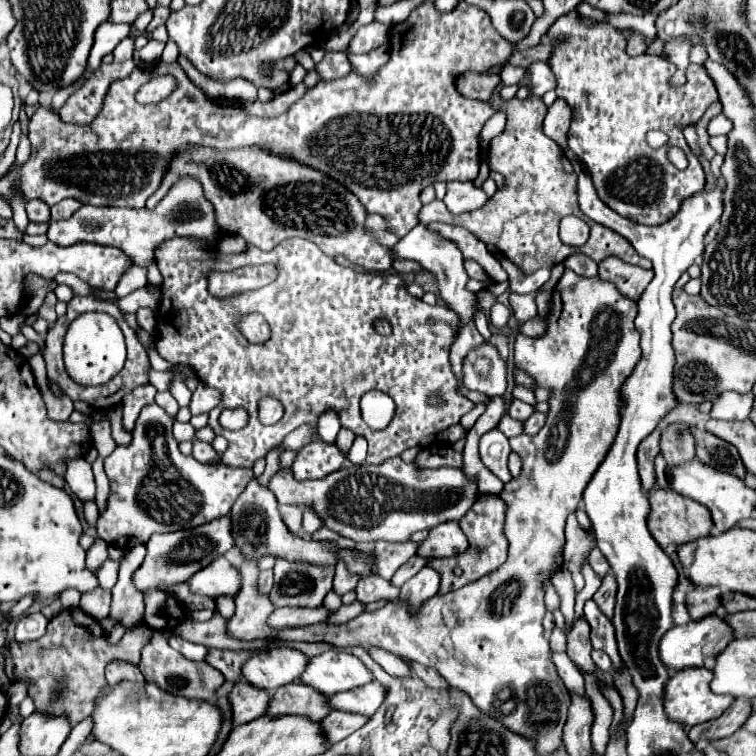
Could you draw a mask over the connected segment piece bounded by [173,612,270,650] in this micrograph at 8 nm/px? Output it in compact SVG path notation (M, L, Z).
M215 612L215 616L209 622L195 622L186 619L177 626L173 633L181 636L190 642L199 642L203 646L213 646L213 648L229 648L229 650L262 649L269 640L244 641L235 640L225 634L225 618Z

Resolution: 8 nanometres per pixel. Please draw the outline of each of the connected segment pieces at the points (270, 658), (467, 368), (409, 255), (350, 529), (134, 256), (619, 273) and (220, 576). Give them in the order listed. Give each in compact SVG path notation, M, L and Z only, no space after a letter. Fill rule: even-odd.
M271 646L251 656L243 666L243 676L261 688L275 690L297 680L307 668L309 658L291 646Z
M483 342L463 358L461 384L467 390L477 390L491 398L503 396L507 390L507 362L499 356L495 346Z
M417 224L403 240L399 240L395 246L393 246L393 252L395 252L395 258L405 258L405 260L413 260L417 264L421 264L425 270L429 270L435 278L437 278L437 284L439 284L439 292L441 292L441 298L443 302L459 312L459 318L463 318L463 324L467 324L473 316L475 316L475 302L477 302L477 296L473 292L469 292L465 288L469 276L463 268L463 254L461 250L457 248L455 242L439 236L437 232L433 232L427 224Z
M399 456L383 464L347 466L319 480L297 482L291 468L271 476L269 488L279 504L297 504L313 508L329 530L335 530L357 542L391 540L403 542L413 532L435 528L437 524L459 520L477 500L475 482L469 482L459 468L419 468L403 462Z
M185 176L171 188L171 192L157 204L155 210L135 210L135 208L97 208L97 206L81 206L69 220L49 222L47 238L59 246L73 246L77 242L95 242L107 244L123 250L137 266L145 266L147 278L151 284L161 286L163 278L161 272L155 270L153 252L155 248L177 236L199 238L203 242L217 242L217 228L215 228L215 210L211 202L203 196L203 188L199 188L197 180Z
M611 258L599 264L599 278L613 282L619 288L619 292L623 292L627 298L636 302L642 294L640 292L645 290L653 276L652 269L623 264L619 258Z
M217 558L209 566L195 572L187 580L187 584L193 594L201 594L201 596L209 596L209 598L217 598L223 594L235 596L241 588L235 566L231 566L225 558Z

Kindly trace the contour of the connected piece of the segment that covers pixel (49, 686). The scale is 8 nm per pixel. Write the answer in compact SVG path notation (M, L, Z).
M69 608L49 622L43 638L35 642L9 644L15 658L15 678L31 682L29 696L35 700L39 712L65 714L69 716L71 726L75 726L95 710L97 698L105 692L105 666L113 658L137 664L141 648L147 644L151 634L153 632L149 628L131 630L123 636L121 644L113 646L93 616L83 614L81 608Z

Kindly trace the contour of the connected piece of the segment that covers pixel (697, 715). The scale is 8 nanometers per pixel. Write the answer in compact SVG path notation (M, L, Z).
M683 668L683 670L675 672L665 686L665 712L667 712L667 716L675 722L681 722L683 726L695 726L695 724L719 718L735 702L735 698L713 694L709 688L711 676L713 676L713 672L709 668Z

